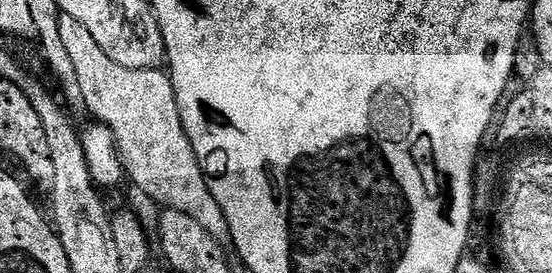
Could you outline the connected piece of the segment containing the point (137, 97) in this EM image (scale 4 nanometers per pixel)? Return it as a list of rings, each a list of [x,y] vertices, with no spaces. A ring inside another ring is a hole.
[[[94,39],[88,46],[90,48],[80,46],[80,48],[66,53],[78,56],[76,60],[71,60],[68,66],[78,77],[78,90],[82,93],[87,108],[98,117],[95,119],[101,125],[107,126],[113,132],[114,140],[118,143],[118,152],[122,155],[125,169],[128,171],[129,181],[131,178],[152,201],[159,202],[159,207],[190,216],[210,236],[214,237],[221,247],[229,247],[231,240],[228,220],[224,216],[220,204],[216,204],[216,200],[206,183],[206,173],[198,163],[196,152],[184,132],[184,124],[174,91],[174,82],[171,80],[169,73],[162,68],[155,70],[124,68],[113,63]]]

